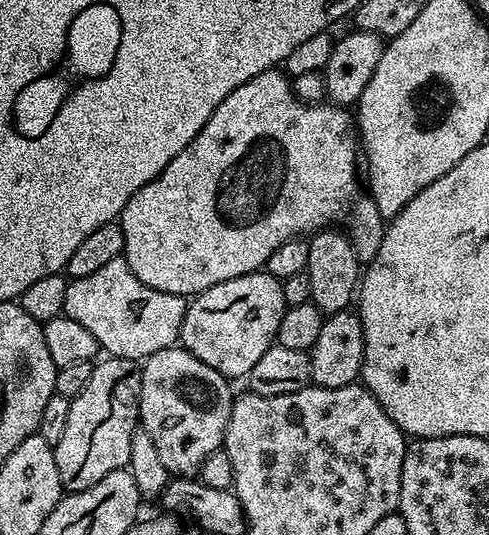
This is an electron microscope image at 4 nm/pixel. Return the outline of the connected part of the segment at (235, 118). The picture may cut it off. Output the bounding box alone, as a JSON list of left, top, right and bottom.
[118,68,385,296]

